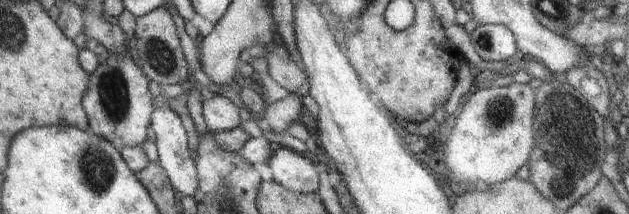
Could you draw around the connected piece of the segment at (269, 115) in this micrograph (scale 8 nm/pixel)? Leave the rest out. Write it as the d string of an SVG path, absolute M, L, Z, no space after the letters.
M294 93L290 98L267 103L262 116L263 124L276 132L286 132L292 122L298 121L302 107L300 95Z

